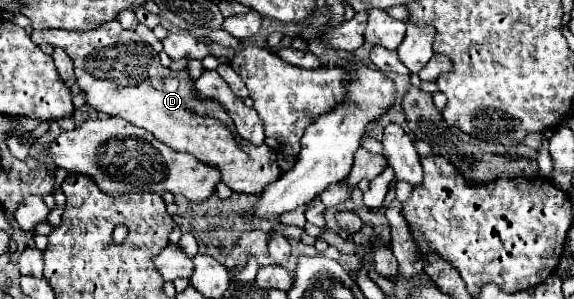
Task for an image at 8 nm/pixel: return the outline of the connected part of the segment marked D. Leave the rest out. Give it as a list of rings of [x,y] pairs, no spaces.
[[[118,20],[94,30],[34,30],[32,42],[48,42],[66,50],[74,60],[80,90],[86,92],[88,104],[98,112],[120,116],[152,132],[162,144],[178,152],[190,152],[198,160],[218,166],[222,180],[234,192],[260,194],[266,184],[282,174],[274,150],[266,144],[254,146],[238,138],[230,114],[226,114],[214,98],[198,98],[198,94],[194,94],[194,78],[186,68],[164,68],[158,54],[154,56],[152,46],[140,44],[140,36],[134,30],[124,30]]]

